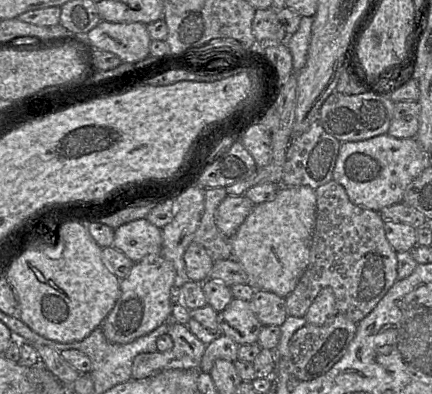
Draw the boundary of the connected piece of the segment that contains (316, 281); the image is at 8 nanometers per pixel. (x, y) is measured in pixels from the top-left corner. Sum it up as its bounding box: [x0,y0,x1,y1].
[285,180,398,324]

